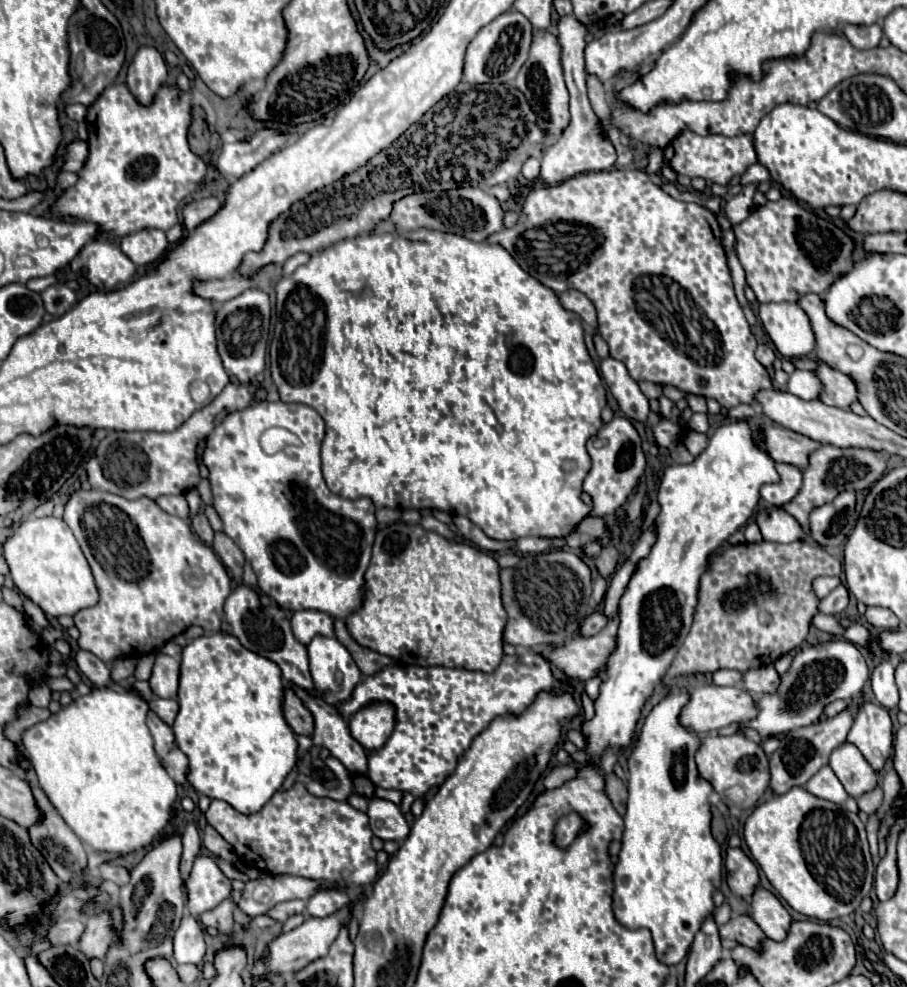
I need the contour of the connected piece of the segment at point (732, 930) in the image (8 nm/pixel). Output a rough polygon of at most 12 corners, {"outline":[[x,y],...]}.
{"outline":[[736,916],[720,938],[762,952],[766,934],[750,916]]}

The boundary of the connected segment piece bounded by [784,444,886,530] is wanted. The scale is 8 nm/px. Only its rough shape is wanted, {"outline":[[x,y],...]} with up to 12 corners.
{"outline":[[824,444],[810,456],[790,506],[808,514],[840,492],[866,490],[886,472],[886,452]]}

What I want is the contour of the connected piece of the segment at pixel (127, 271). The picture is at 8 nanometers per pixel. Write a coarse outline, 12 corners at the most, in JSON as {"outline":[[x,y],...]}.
{"outline":[[112,240],[86,244],[70,263],[98,290],[128,284],[132,260]]}

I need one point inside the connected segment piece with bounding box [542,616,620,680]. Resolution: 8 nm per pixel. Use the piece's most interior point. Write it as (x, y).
(583, 658)

